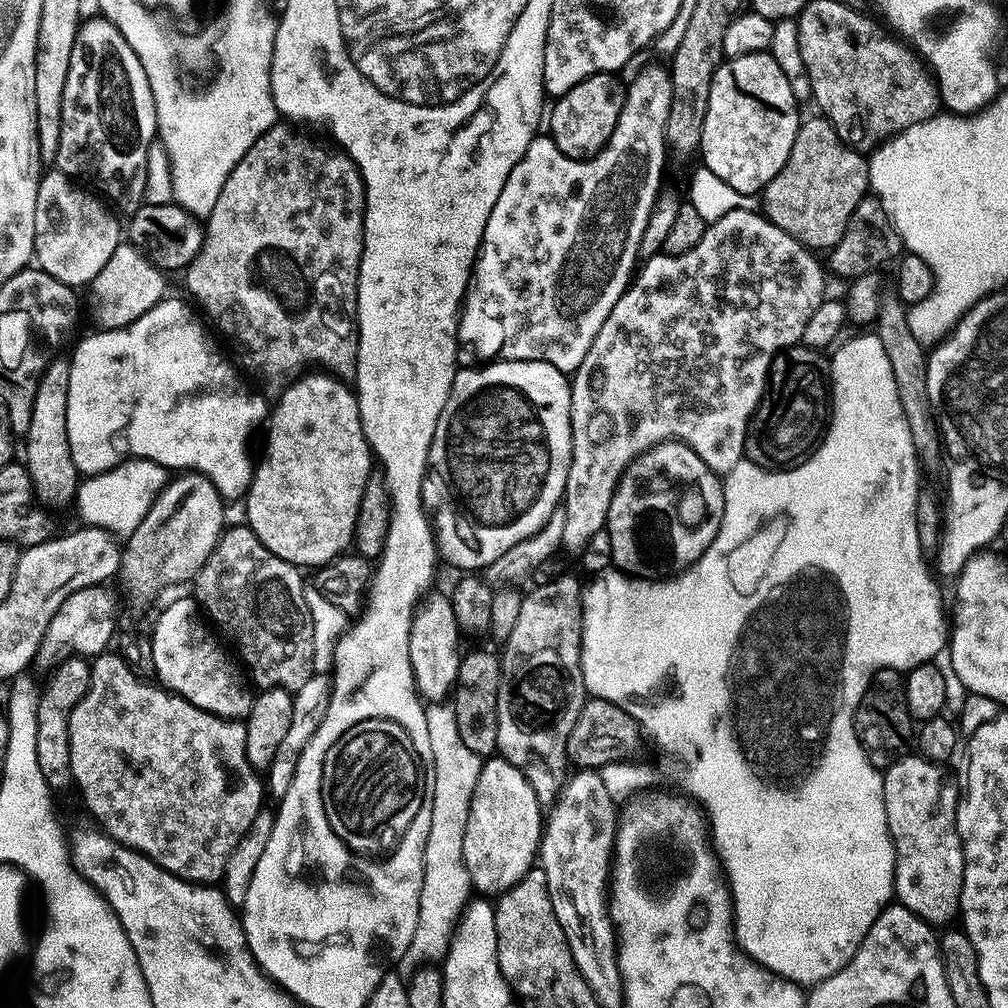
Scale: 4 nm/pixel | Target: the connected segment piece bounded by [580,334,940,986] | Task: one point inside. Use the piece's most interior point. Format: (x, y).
(750, 665)

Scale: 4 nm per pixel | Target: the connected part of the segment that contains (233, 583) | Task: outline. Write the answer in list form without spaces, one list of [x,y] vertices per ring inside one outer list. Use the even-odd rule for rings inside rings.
[[[228,526],[221,532],[220,541],[216,543],[210,558],[206,558],[202,570],[194,577],[194,585],[196,584],[194,599],[197,605],[203,609],[206,616],[208,611],[207,619],[217,629],[220,627],[236,643],[241,656],[239,659],[242,664],[244,659],[243,667],[250,673],[251,683],[257,689],[285,688],[287,692],[295,693],[314,673],[312,659],[315,661],[318,653],[310,610],[304,597],[306,581],[300,575],[302,572],[297,565],[273,556],[270,550],[266,550],[266,546],[262,546],[262,542],[254,535],[251,528]]]

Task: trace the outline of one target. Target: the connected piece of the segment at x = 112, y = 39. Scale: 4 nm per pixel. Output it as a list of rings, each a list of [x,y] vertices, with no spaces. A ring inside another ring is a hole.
[[[99,14],[93,16],[93,20],[85,19],[81,23],[74,50],[70,50],[70,72],[66,74],[66,88],[62,90],[62,124],[54,164],[72,180],[91,186],[105,201],[116,203],[131,214],[143,201],[146,154],[158,136],[154,94],[150,94],[150,82],[146,82],[146,70],[142,70],[138,54],[134,54],[130,42],[118,34],[118,26]]]

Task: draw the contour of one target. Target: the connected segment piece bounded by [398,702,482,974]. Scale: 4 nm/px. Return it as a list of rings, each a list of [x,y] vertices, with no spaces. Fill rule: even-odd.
[[[429,703],[424,709],[422,731],[428,735],[428,752],[432,755],[430,792],[435,799],[430,806],[430,834],[426,838],[422,894],[418,898],[418,926],[414,926],[414,938],[410,938],[410,946],[398,962],[399,971],[404,974],[443,961],[450,950],[456,925],[474,892],[462,858],[462,842],[466,838],[466,818],[470,818],[470,800],[478,782],[482,757],[462,743],[451,703]]]

